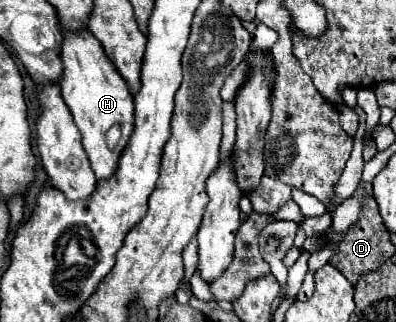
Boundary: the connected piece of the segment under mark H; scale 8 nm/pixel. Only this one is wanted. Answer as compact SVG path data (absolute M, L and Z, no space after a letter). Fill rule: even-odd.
M63 29L63 35L65 35L63 49L61 49L63 77L61 77L61 85L59 85L61 95L75 119L75 125L81 131L83 149L89 157L89 163L91 163L91 169L93 169L97 181L109 179L117 171L119 155L125 149L125 145L133 133L133 125L135 125L133 97L129 93L129 87L125 85L125 79L117 73L115 65L103 53L103 47L93 37L93 33L87 33L87 31L75 33L75 31ZM113 125L121 125L121 139L115 147L109 147L107 131Z

